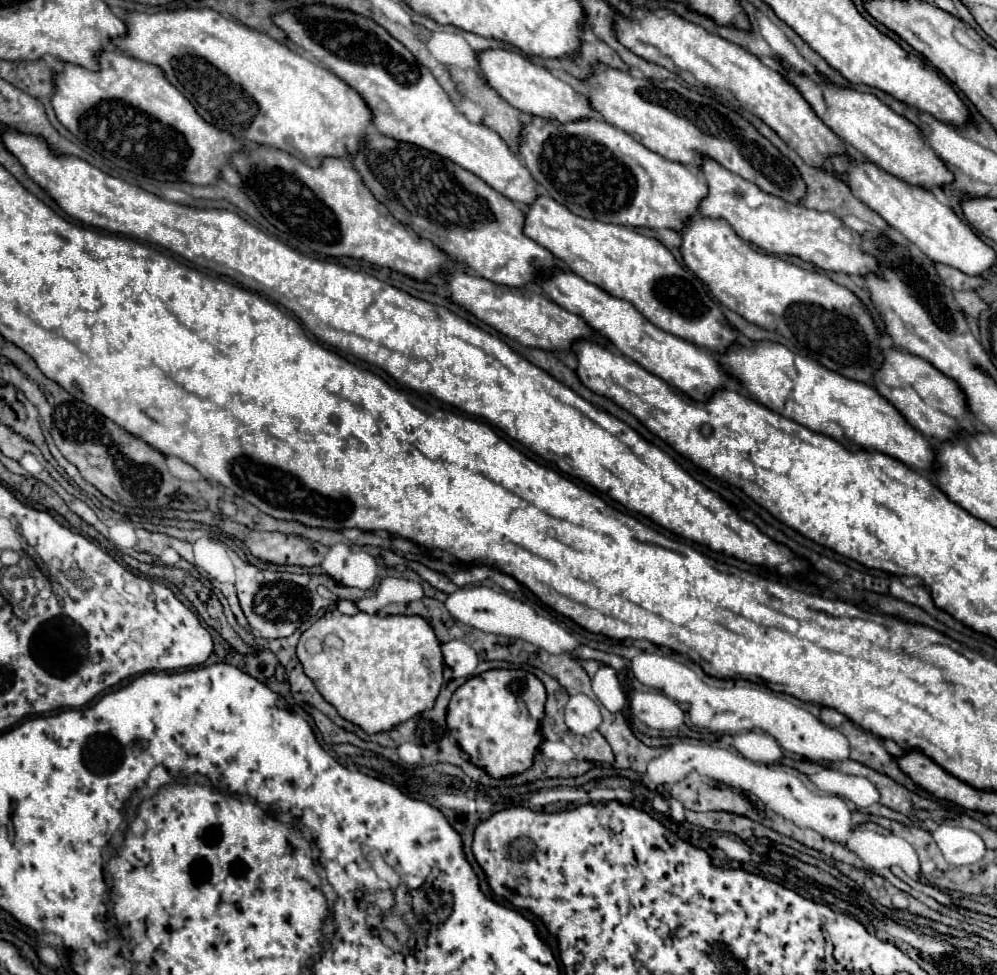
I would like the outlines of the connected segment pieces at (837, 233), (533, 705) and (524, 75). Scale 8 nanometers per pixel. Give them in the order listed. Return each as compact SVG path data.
M701 156L699 170L707 180L709 190L699 204L701 214L709 218L725 218L739 238L757 244L769 254L799 256L801 260L813 262L823 270L863 276L869 268L873 268L873 260L859 250L861 236L849 230L833 214L809 210L801 204L789 204L775 194L767 194L757 184L729 172L709 156Z
M489 670L455 690L447 710L447 728L473 764L497 780L511 778L533 764L533 756L543 740L543 708L545 686L533 674L523 670Z
M489 48L475 54L485 82L513 108L551 120L581 120L581 116L597 116L593 108L589 108L589 98L585 94L555 78L545 68L533 64L529 58L505 48Z

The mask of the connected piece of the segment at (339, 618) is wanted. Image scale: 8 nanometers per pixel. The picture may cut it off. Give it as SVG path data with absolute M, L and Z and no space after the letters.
M331 610L301 634L297 658L319 694L339 712L339 716L361 726L367 734L391 730L393 726L433 708L443 684L441 642L421 616L379 616L365 612L345 616Z

